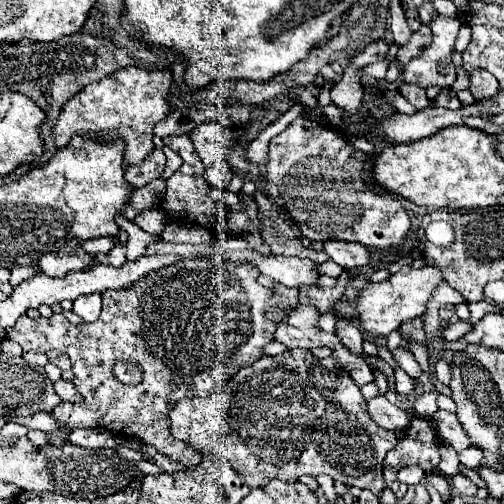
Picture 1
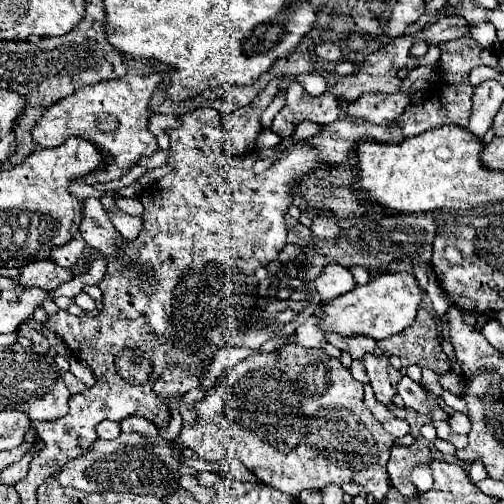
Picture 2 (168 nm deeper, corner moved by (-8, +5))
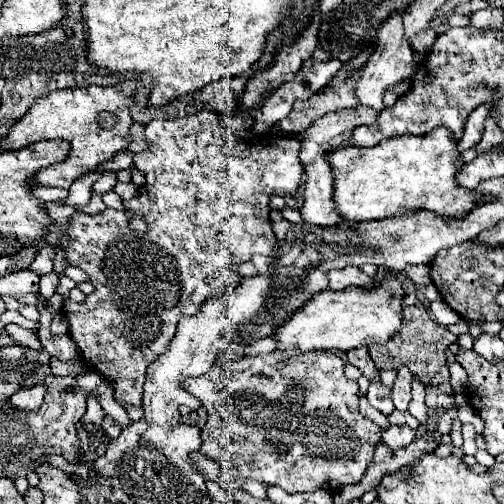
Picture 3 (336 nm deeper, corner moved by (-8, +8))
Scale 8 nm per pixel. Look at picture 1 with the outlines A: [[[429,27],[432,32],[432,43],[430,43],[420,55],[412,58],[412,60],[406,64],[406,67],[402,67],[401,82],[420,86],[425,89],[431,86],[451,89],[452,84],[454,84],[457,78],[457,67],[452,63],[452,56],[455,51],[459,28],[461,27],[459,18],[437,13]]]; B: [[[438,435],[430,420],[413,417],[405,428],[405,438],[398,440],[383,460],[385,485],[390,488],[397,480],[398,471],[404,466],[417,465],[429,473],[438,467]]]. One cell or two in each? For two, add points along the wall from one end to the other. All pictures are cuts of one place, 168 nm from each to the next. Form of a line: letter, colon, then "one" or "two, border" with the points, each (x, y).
A: one
B: one

